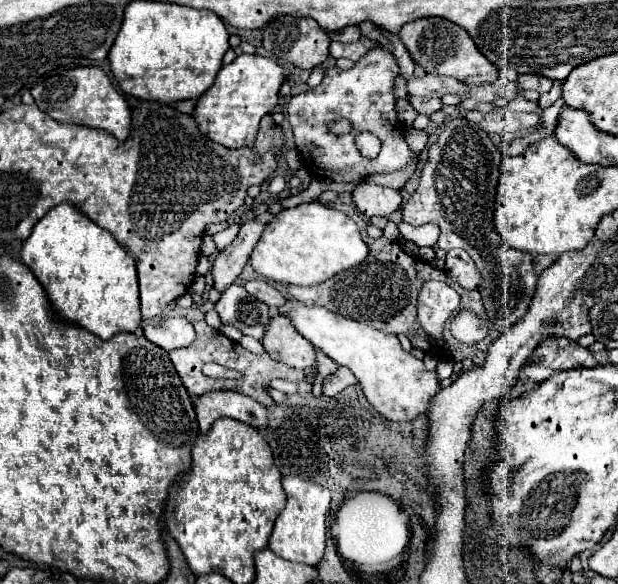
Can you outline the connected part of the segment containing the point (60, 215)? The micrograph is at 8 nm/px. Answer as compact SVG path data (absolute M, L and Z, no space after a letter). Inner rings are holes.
M67 202L51 208L35 224L31 236L23 242L21 262L31 268L47 292L51 310L59 320L77 324L103 340L139 328L141 310L135 260L111 232L81 216L73 204Z

